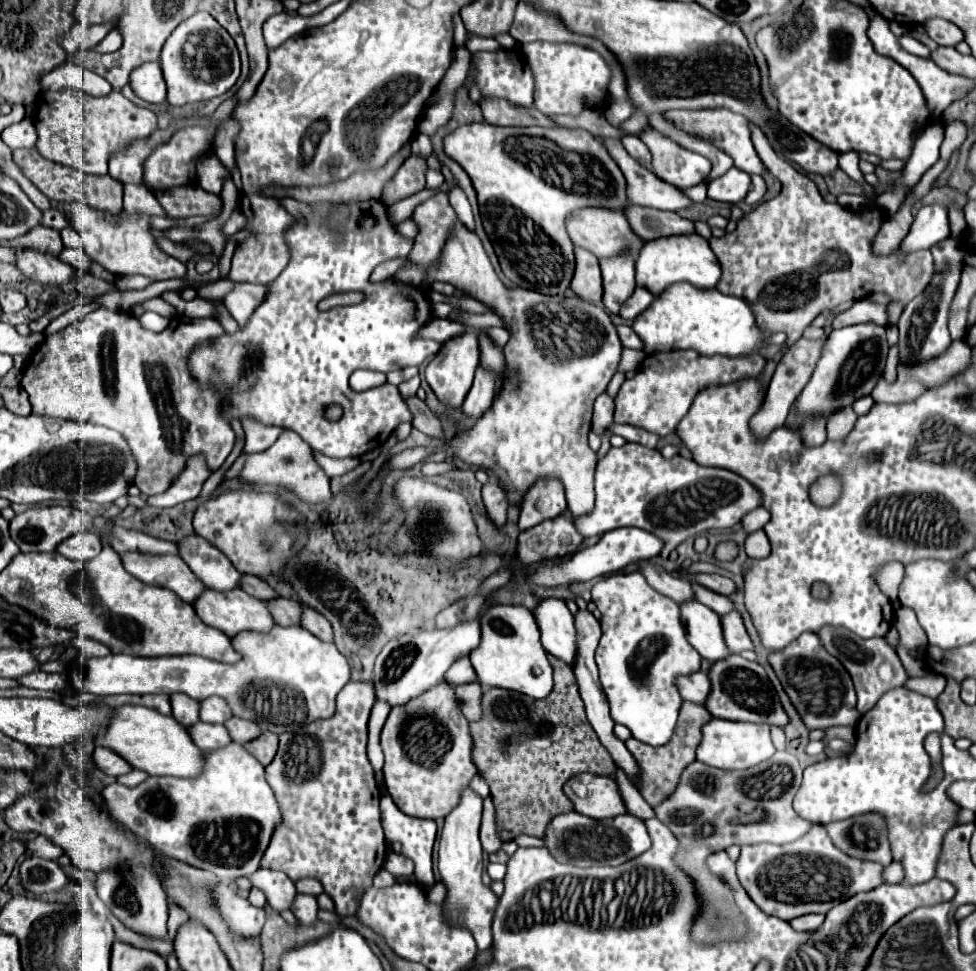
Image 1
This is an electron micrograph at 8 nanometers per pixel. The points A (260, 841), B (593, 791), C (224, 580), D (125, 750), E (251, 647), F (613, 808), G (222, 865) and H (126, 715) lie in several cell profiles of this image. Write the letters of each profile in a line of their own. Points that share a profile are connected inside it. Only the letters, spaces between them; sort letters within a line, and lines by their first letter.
A G
B F
C
D H
E

